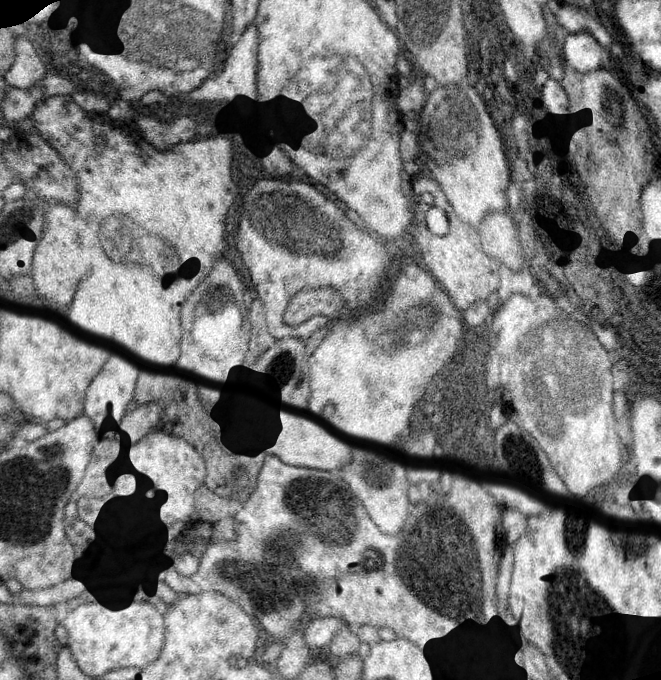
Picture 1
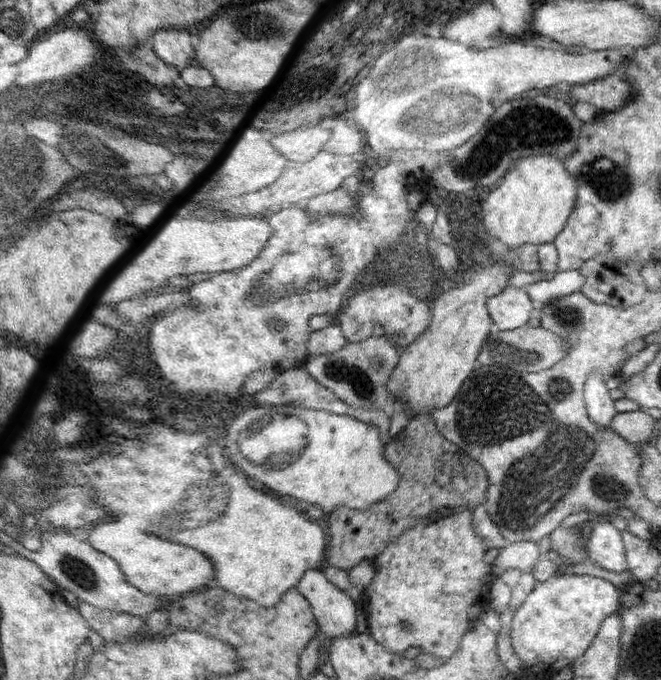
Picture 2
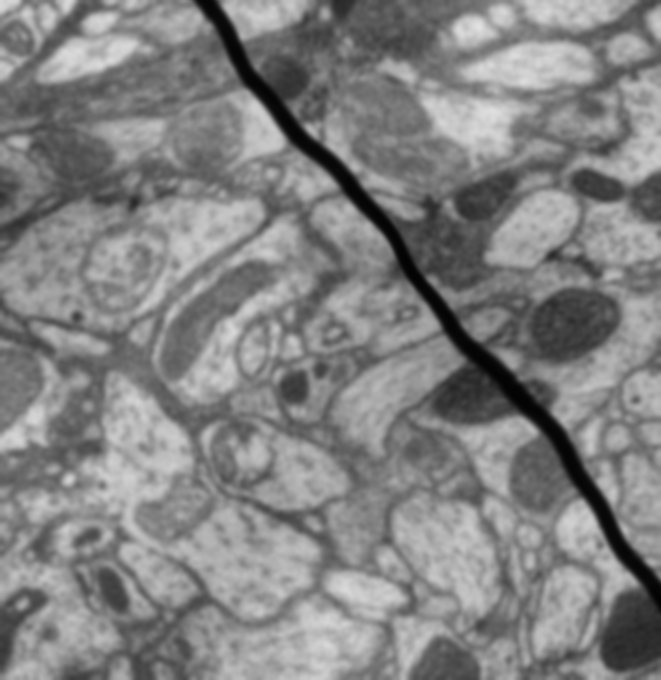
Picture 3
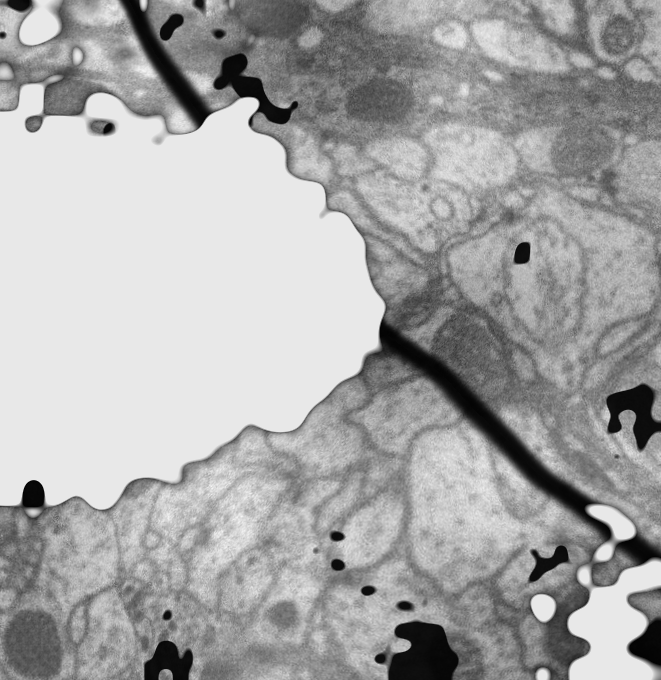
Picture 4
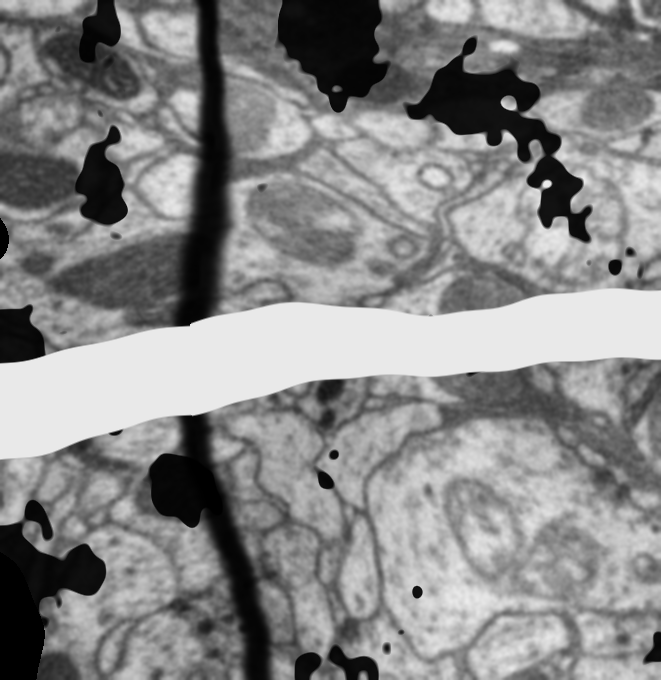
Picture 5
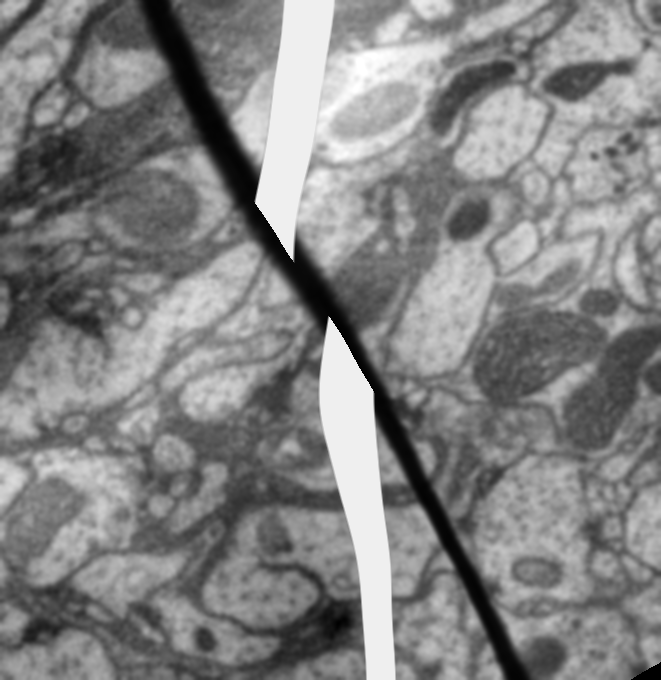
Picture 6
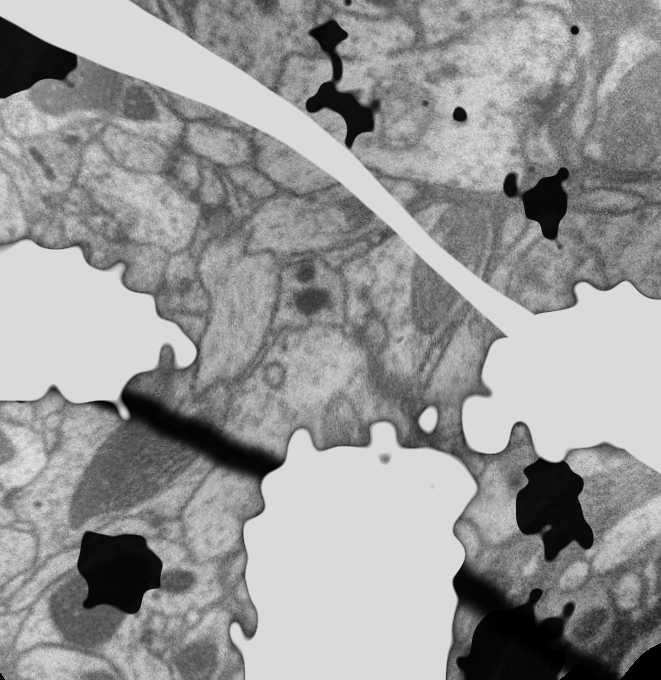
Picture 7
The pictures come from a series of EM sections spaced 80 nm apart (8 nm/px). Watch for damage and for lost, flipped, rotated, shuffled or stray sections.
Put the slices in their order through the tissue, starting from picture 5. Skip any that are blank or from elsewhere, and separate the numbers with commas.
5, 4, 7, 1, 3, 2, 6

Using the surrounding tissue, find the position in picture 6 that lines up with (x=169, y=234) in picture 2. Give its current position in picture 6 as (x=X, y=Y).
(x=162, y=304)

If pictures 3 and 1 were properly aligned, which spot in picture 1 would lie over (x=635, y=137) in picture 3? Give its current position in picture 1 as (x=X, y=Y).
(x=636, y=564)

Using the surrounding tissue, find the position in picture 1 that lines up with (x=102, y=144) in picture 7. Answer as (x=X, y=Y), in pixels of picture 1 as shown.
(x=88, y=500)

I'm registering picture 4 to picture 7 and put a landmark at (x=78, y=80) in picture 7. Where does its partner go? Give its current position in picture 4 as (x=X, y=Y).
(x=242, y=667)

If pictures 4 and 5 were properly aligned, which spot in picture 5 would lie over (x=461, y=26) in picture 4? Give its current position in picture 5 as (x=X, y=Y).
(x=467, y=6)

